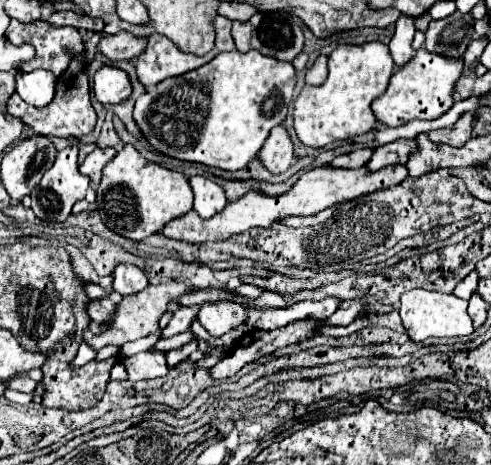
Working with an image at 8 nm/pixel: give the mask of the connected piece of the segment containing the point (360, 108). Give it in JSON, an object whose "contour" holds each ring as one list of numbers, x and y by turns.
{"contour":[[367,42,361,46,341,44,329,58,329,76,321,86,303,86,293,102,293,128,303,146,323,148,337,140,349,140,357,134,373,130,375,116,371,102,381,96,393,74,393,58,383,42]]}

